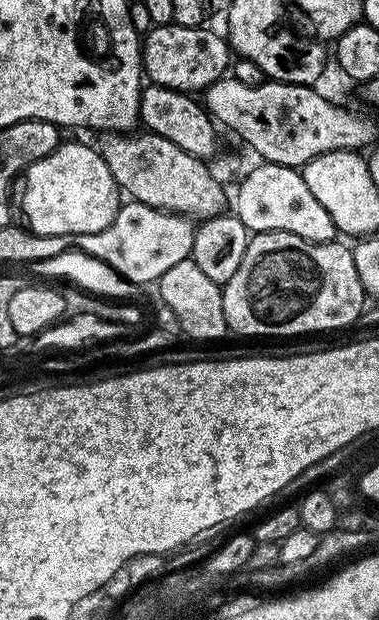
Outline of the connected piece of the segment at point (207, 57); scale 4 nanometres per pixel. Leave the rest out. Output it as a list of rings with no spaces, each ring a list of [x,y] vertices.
[[[162,23],[144,36],[141,49],[143,75],[150,84],[186,93],[201,93],[231,67],[231,48],[224,34],[208,31],[208,26],[188,27]]]

